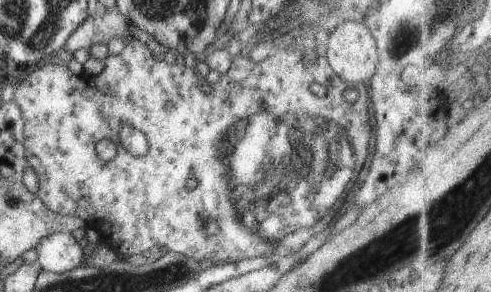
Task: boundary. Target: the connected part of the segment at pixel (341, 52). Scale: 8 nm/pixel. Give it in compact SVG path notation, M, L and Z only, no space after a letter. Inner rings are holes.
M346 20L328 35L325 56L331 70L344 83L367 83L375 72L375 39L362 21Z

